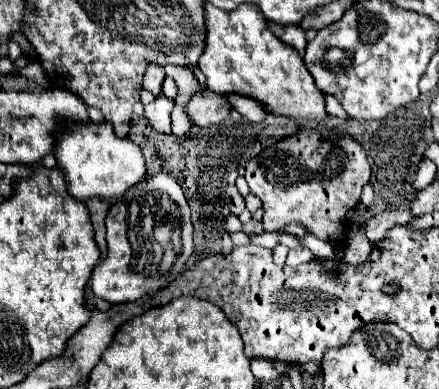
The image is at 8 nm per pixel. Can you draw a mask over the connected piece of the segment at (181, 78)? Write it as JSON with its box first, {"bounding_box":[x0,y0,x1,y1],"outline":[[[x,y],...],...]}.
{"bounding_box":[164,64,199,110],"outline":[[[167,64],[164,66],[167,76],[171,76],[179,88],[177,92],[177,98],[175,98],[175,104],[185,108],[187,110],[187,104],[189,104],[189,98],[199,90],[199,82],[197,78],[193,76],[193,72],[189,68],[181,68],[181,66]]]}

